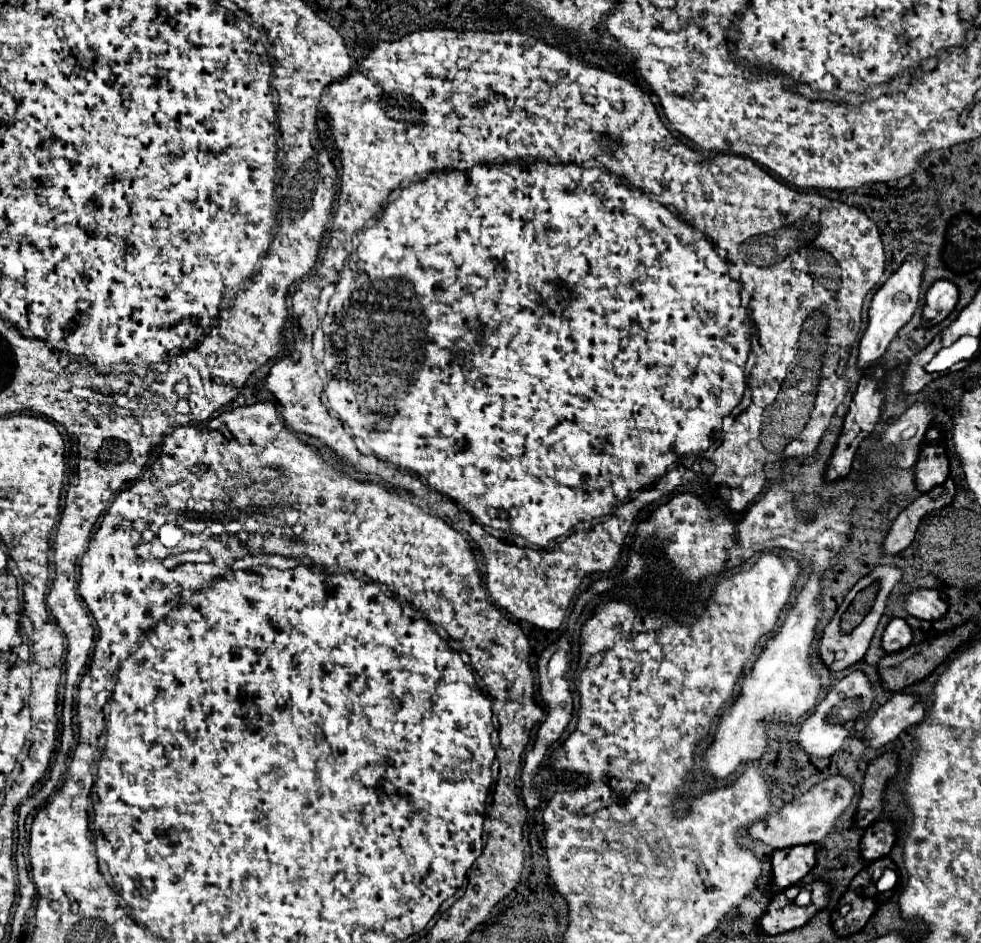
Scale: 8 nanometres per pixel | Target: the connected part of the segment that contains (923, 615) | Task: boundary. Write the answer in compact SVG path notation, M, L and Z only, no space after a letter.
M918 589L906 595L908 615L924 621L940 619L948 609L948 597L936 589Z

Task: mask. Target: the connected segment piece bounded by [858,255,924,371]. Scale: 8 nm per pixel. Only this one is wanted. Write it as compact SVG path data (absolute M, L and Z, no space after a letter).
M916 255L908 257L908 261L904 261L902 267L896 273L892 273L892 277L876 291L872 305L870 305L868 329L860 341L860 353L858 353L858 369L860 371L866 371L880 361L880 357L888 349L890 341L914 315L918 293L920 293L920 283L922 283L922 271L924 271L924 261L920 261L920 257L916 257Z

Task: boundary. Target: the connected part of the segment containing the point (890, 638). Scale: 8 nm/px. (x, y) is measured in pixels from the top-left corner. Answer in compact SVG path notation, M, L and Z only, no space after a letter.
M892 619L882 635L882 649L886 653L902 651L912 641L912 631L904 619Z

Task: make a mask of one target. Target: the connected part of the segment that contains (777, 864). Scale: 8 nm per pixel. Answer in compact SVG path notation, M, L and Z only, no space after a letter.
M802 845L784 851L774 851L770 855L772 875L770 893L778 893L794 883L798 883L816 863L816 845Z

